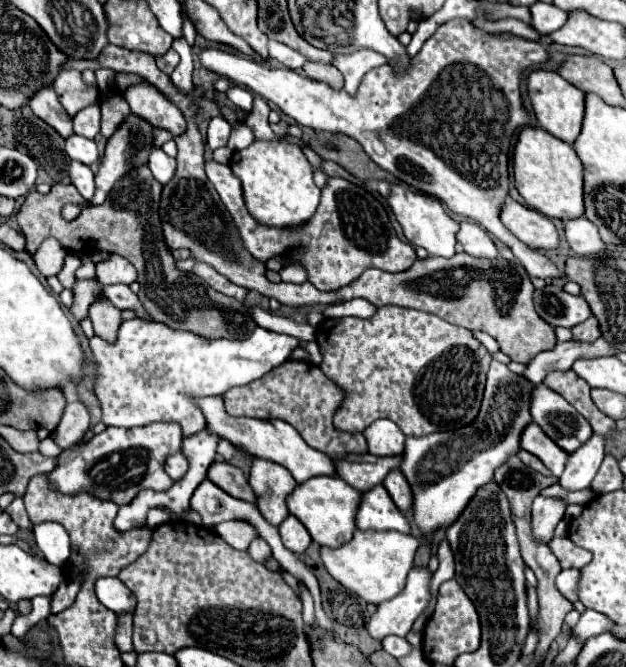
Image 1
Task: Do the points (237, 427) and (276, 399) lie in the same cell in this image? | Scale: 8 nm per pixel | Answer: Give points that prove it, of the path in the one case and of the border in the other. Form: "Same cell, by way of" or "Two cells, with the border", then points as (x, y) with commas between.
Two cells, with the border (222, 395), (225, 412), (229, 416), (284, 420), (299, 432), (301, 438), (311, 448), (316, 448), (319, 452), (323, 452), (323, 454), (331, 458)

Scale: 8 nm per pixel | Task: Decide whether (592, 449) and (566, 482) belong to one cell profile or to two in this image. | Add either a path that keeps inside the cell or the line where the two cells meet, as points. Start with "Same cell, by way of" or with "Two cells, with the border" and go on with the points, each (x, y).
Same cell, by way of (574, 480)

